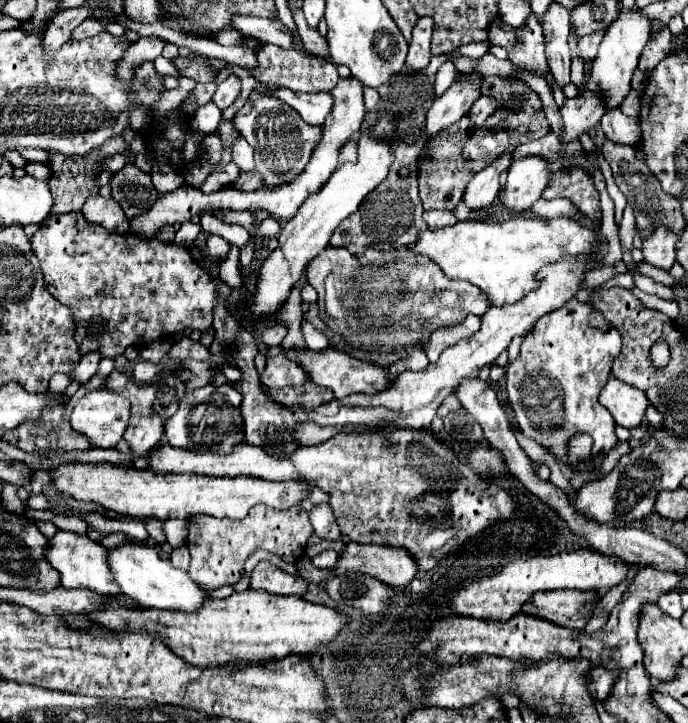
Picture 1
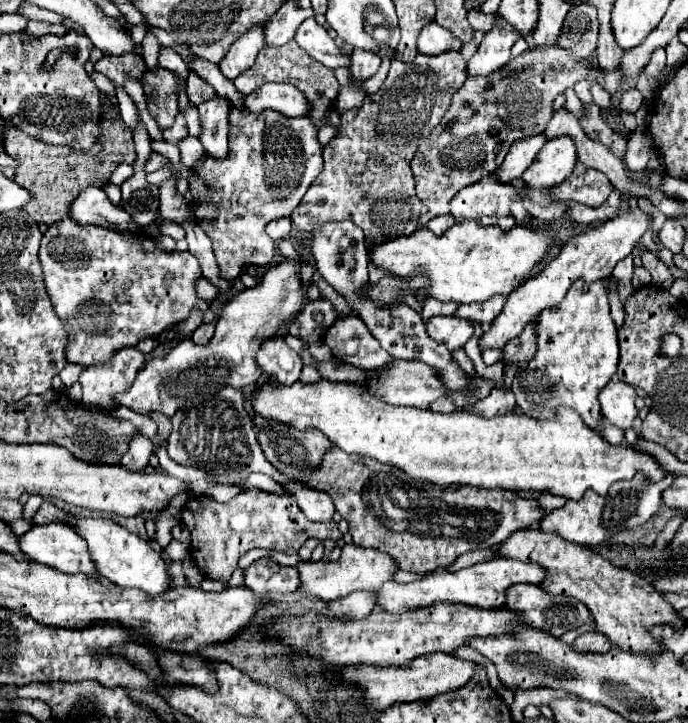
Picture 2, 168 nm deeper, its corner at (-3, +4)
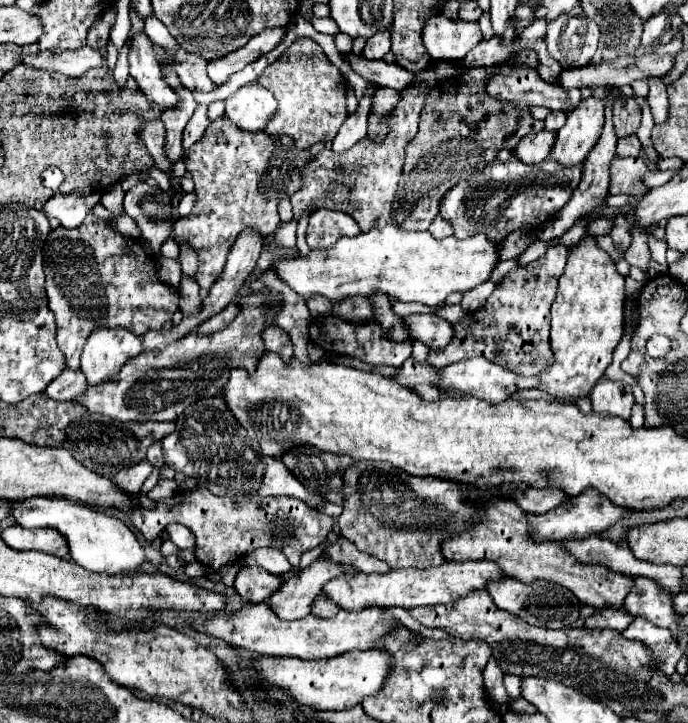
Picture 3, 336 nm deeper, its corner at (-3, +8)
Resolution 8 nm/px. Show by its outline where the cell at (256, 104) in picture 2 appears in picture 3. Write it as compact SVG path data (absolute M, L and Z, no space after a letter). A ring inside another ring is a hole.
M250 82L242 86L236 94L224 100L226 116L240 128L240 130L262 130L274 114L274 96L262 88L258 82Z

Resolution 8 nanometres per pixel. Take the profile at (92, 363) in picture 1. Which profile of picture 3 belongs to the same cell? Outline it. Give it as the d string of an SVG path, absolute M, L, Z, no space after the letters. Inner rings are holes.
M66 368L58 380L54 380L48 388L46 388L46 396L50 394L50 398L54 400L70 400L76 398L76 394L82 394L82 390L86 388L86 378L80 370L70 370Z

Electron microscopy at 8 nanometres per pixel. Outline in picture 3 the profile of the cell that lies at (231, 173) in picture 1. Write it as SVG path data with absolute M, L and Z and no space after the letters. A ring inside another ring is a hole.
M198 106L196 112L194 112L194 116L190 118L190 122L186 124L184 134L182 134L182 146L184 146L184 150L188 150L194 142L198 142L202 138L202 134L204 134L204 130L206 130L208 124L210 124L210 120L208 120L206 110L202 106Z

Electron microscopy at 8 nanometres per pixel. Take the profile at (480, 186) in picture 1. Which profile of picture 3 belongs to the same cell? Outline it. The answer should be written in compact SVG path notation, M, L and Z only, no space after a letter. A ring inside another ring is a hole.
M550 130L528 134L526 138L522 138L522 142L518 142L518 146L514 148L514 154L526 164L542 162L550 156L554 140L556 140L556 132L550 132Z

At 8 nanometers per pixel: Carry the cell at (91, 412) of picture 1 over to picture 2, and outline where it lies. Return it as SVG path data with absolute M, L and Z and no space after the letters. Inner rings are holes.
M124 348L112 354L104 364L88 366L80 374L80 384L84 390L82 406L100 406L100 414L112 416L116 410L116 394L130 390L138 370L146 362L146 356L136 348Z

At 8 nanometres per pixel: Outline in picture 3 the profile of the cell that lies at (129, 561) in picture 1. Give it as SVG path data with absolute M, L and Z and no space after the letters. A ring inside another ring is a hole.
M26 498L10 502L10 516L22 528L54 528L58 530L70 548L70 558L84 566L86 570L94 570L98 574L134 574L140 564L146 560L144 548L136 540L134 532L118 518L96 512L88 506L80 506L78 502L70 502L64 498Z

